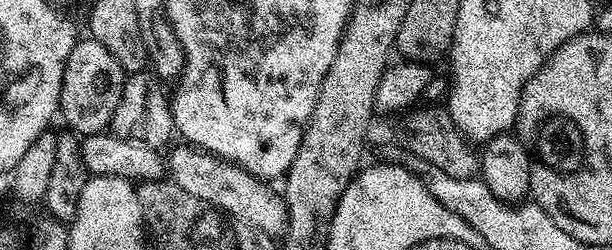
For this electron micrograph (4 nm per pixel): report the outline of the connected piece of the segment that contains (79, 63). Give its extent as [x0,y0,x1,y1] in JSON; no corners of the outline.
[59,36,125,136]

